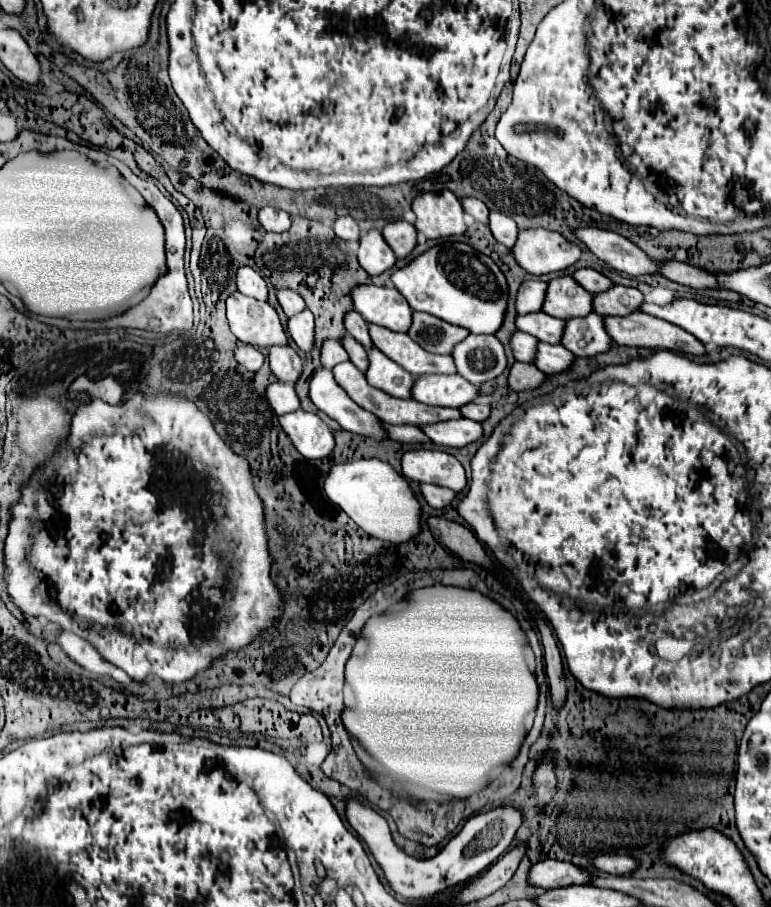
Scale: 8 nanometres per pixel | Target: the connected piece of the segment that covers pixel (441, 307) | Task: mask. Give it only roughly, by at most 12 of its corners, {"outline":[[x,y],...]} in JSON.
{"outline":[[465,242],[391,276],[417,312],[495,334],[509,286]]}

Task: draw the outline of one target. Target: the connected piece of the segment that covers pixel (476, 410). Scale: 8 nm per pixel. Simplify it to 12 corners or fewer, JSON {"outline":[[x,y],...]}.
{"outline":[[489,404],[463,406],[465,418],[483,422],[491,414]]}

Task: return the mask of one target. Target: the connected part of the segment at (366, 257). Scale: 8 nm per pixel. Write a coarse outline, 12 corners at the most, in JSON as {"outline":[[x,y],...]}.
{"outline":[[379,230],[361,236],[357,258],[371,276],[397,260]]}

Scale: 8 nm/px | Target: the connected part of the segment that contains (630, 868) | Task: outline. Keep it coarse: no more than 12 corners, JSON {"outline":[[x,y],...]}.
{"outline":[[605,854],[593,860],[601,872],[631,876],[639,862],[633,856]]}

